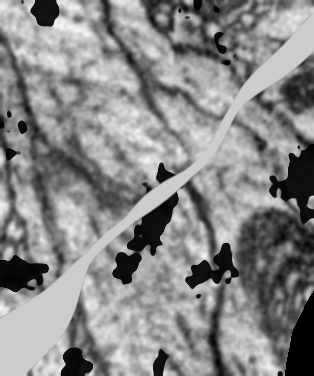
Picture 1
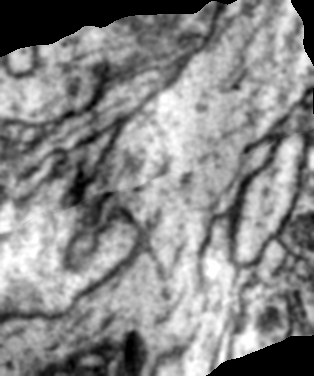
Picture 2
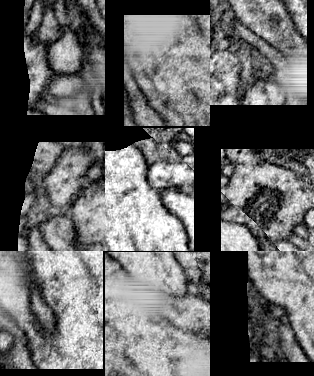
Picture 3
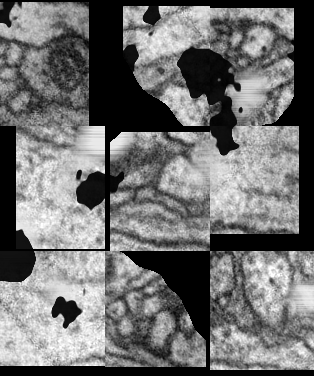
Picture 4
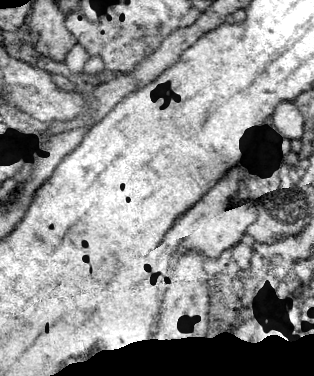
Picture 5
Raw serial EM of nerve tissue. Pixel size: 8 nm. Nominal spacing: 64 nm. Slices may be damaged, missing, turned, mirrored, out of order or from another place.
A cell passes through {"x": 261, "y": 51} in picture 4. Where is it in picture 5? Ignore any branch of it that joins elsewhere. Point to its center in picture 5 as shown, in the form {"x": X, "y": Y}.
{"x": 288, "y": 120}

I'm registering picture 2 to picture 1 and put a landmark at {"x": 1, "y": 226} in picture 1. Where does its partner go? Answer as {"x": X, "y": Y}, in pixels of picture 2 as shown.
{"x": 27, "y": 122}

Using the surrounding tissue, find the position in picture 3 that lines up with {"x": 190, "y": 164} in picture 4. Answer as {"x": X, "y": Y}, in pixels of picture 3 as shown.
{"x": 242, "y": 94}

